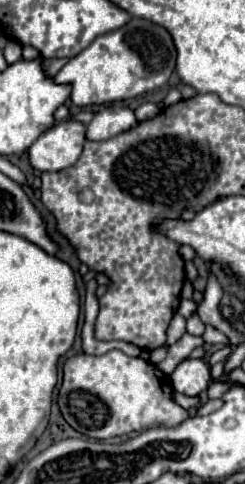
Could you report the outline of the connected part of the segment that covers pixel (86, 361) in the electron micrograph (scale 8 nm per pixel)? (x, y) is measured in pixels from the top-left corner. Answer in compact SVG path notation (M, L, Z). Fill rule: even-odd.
M122 351L106 355L74 355L64 363L64 377L58 391L58 407L66 423L92 439L114 439L138 433L146 427L180 425L188 411L172 401L172 385L154 363L128 357Z

